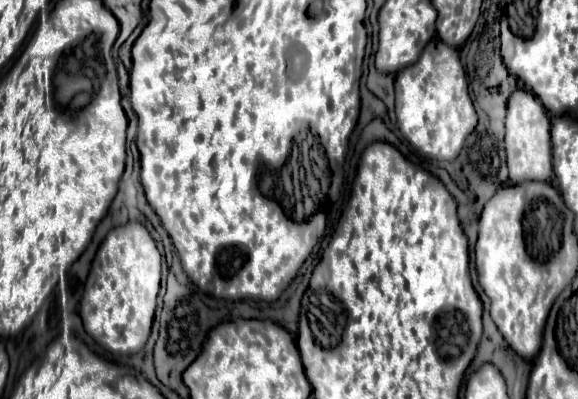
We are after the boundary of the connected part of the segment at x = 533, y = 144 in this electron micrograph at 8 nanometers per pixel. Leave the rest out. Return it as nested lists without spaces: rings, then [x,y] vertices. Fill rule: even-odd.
[[[516,89],[508,101],[506,113],[506,165],[510,183],[552,181],[552,143],[550,117],[542,103],[526,89]]]

